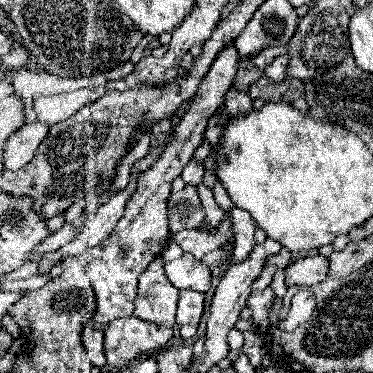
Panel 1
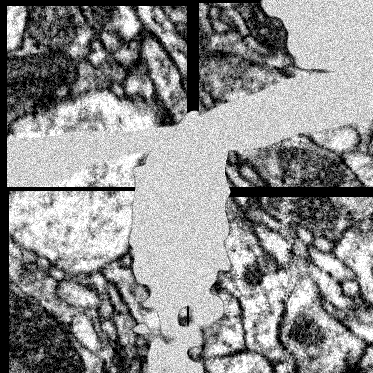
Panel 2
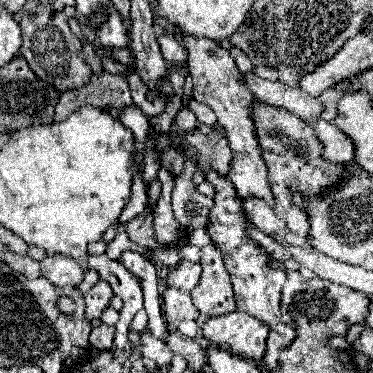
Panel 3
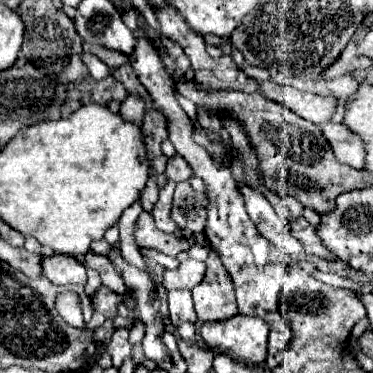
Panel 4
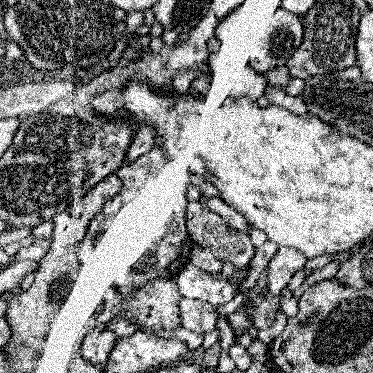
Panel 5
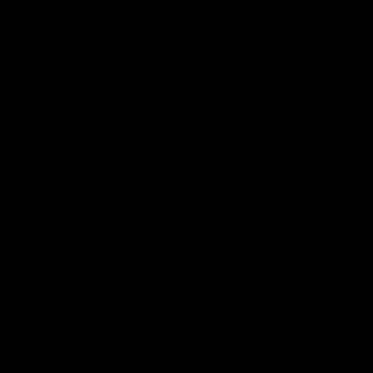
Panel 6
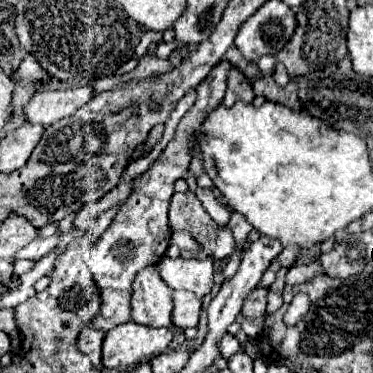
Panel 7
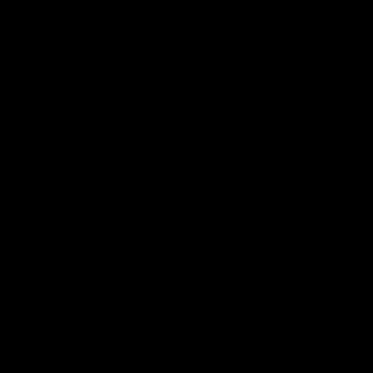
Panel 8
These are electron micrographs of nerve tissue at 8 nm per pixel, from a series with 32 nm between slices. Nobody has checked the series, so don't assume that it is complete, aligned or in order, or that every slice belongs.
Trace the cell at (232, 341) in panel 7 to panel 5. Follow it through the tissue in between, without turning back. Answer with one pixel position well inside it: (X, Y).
(240, 356)

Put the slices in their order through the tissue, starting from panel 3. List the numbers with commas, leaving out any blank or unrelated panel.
3, 4, 1, 2, 7, 5

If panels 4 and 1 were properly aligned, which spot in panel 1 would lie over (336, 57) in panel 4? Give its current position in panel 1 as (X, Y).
(36, 57)

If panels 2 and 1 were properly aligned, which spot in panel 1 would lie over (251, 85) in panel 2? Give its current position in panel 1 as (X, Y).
(130, 109)

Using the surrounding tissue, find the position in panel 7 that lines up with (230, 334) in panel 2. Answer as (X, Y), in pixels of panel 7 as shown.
(146, 304)

